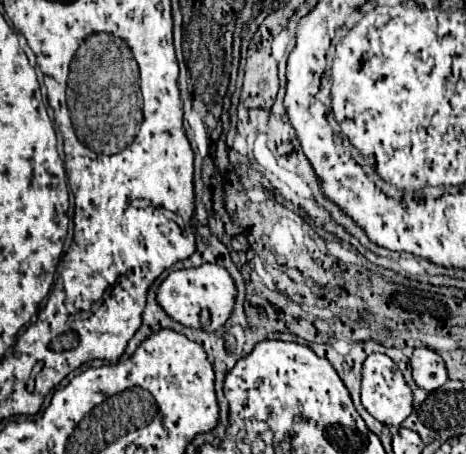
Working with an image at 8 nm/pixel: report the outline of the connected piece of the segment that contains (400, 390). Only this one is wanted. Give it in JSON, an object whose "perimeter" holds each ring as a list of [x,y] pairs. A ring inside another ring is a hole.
{"perimeter":[[[370,354],[362,366],[362,404],[382,424],[402,424],[412,412],[412,390],[394,360],[386,354]]]}

